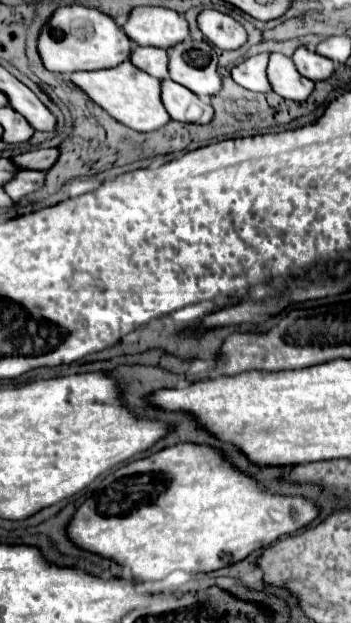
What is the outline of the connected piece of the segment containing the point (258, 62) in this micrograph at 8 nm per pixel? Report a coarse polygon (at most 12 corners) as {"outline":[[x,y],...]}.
{"outline":[[268,53],[238,63],[232,79],[256,93],[272,91],[264,77]]}

